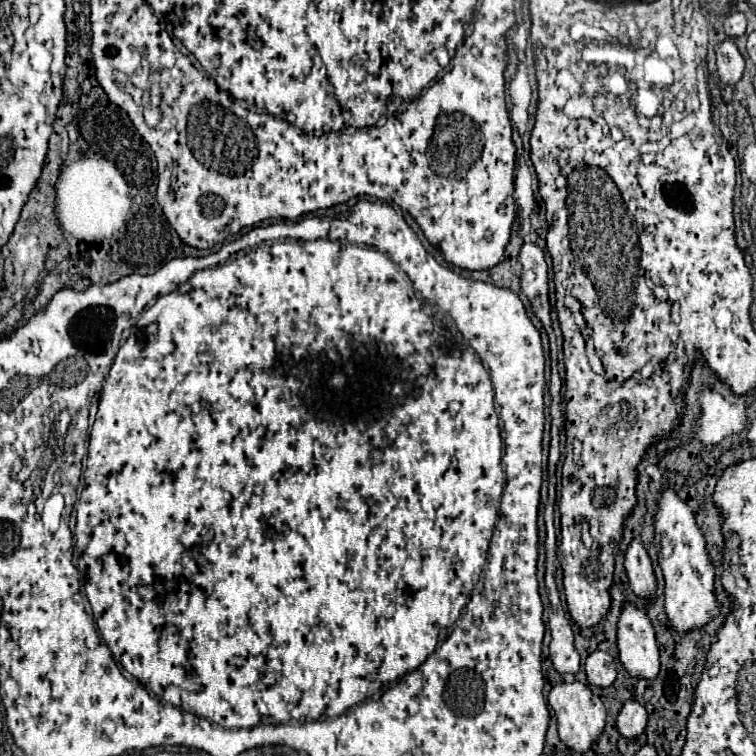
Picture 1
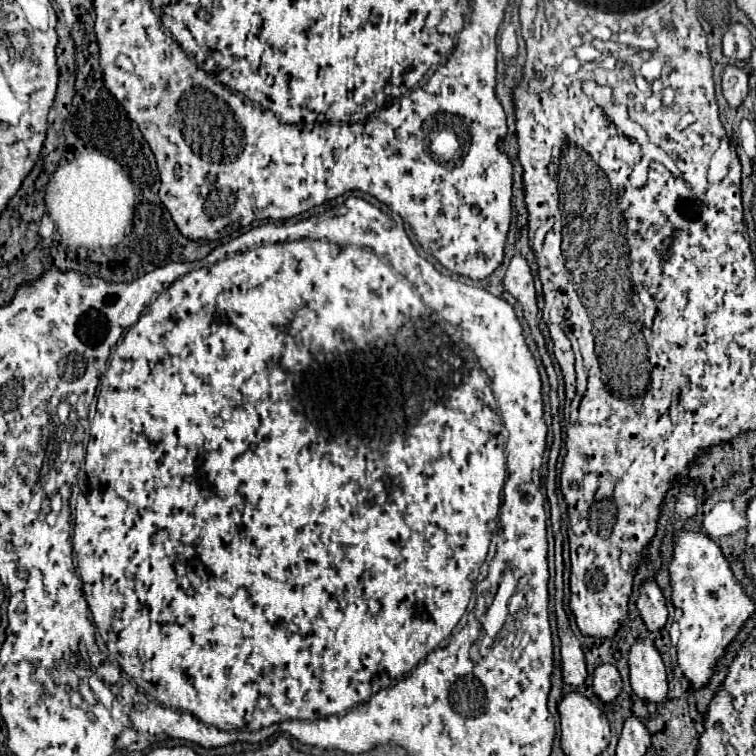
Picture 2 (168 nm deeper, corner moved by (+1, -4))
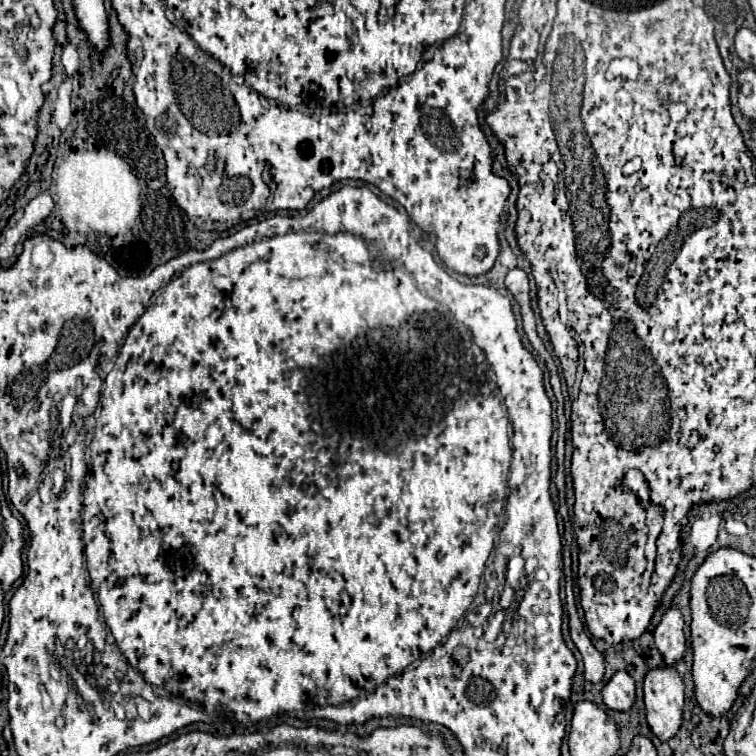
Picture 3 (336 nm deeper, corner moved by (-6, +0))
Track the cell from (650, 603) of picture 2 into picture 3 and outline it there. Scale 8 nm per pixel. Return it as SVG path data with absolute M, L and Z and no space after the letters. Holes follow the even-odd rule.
M672 606L664 614L662 622L654 632L654 638L666 666L674 666L676 662L682 660L686 652L686 636L684 636L684 620L676 606Z

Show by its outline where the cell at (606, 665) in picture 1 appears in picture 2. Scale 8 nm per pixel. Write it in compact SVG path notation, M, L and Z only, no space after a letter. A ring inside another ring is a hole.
M599 664L593 672L593 692L603 702L613 702L621 692L621 676L613 664Z

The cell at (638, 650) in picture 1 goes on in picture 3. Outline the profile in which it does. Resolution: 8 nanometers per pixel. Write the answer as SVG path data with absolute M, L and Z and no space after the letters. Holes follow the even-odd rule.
M654 668L644 680L646 720L656 738L670 740L682 724L684 684L674 668Z

